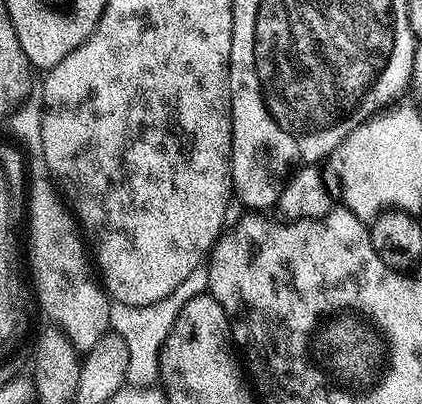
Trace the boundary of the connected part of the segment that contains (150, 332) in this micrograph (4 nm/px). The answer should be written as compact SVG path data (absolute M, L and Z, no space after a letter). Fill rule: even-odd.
M200 265L194 268L193 273L182 282L181 285L162 298L159 302L154 302L148 306L126 306L125 303L113 301L110 308L109 329L116 332L126 344L129 351L129 365L126 366L125 383L129 387L147 388L155 385L159 377L160 350L182 306L191 298L203 295L208 289L208 267Z

